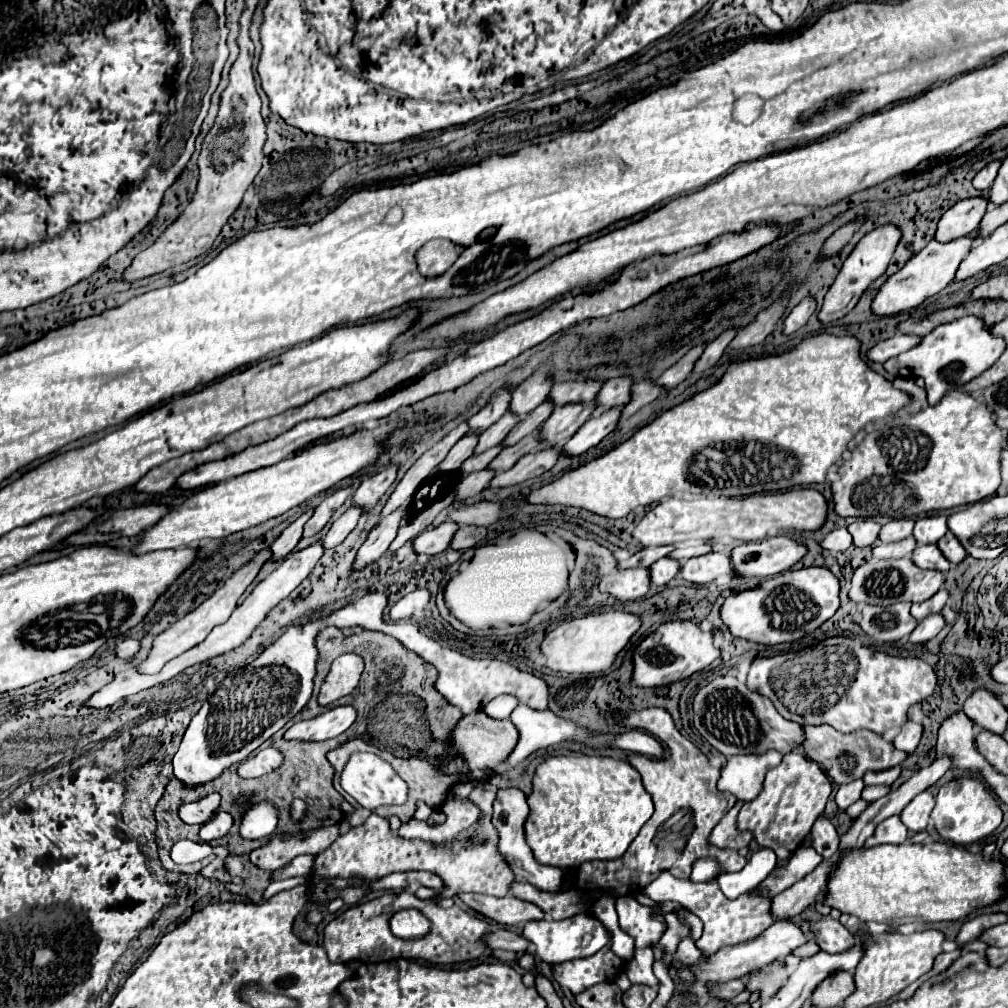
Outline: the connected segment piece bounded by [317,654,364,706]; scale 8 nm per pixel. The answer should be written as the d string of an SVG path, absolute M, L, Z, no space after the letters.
M342 654L338 656L334 662L332 662L332 668L320 688L320 694L318 694L318 704L320 706L328 706L332 704L338 698L350 694L358 680L360 680L360 674L362 674L362 668L364 668L364 662L360 660L360 656L356 654Z

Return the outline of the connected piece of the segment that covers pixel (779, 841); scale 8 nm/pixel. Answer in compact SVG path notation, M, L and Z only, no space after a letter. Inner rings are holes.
M790 752L782 758L778 768L766 774L764 792L740 808L736 826L740 832L752 832L754 842L760 848L770 848L778 858L788 858L810 834L810 828L816 816L824 810L830 792L832 784L820 766L808 760L802 752Z

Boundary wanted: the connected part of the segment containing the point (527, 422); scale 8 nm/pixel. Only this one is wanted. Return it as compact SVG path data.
M544 400L536 410L532 410L526 418L522 418L520 424L514 426L514 430L506 436L506 440L504 440L502 444L504 444L504 446L512 446L512 444L516 444L518 440L522 440L524 436L528 436L530 432L534 432L536 428L540 428L540 426L550 418L552 408L554 408L554 402Z

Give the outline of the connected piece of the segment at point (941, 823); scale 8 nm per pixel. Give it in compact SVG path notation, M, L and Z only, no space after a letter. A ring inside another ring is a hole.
M962 778L962 780L952 780L940 788L936 796L936 806L932 810L932 820L936 832L944 840L950 840L958 846L968 846L988 838L1002 824L1002 810L998 808L988 786L972 778Z

